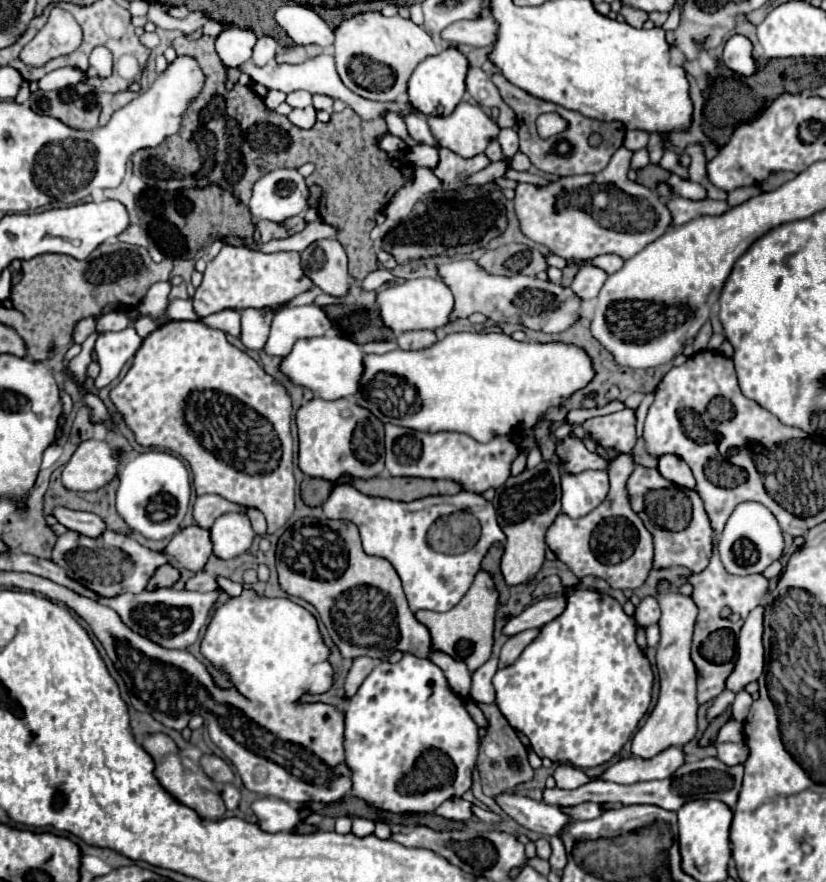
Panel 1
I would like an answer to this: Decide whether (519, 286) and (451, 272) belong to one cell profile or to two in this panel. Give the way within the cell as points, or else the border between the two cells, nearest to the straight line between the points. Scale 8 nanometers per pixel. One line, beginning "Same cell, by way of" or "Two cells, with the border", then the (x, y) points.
Same cell, by way of (485, 281)

